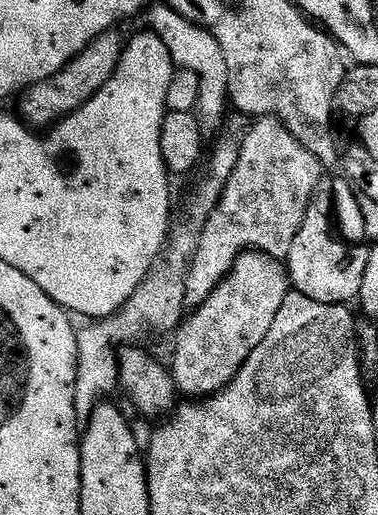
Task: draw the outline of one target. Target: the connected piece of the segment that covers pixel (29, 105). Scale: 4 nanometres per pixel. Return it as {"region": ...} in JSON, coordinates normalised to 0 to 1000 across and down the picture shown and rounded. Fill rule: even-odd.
{"region":[[[291,60],[254,72],[212,107],[172,134],[159,134],[122,157],[103,157],[77,167],[53,183],[56,219],[69,243],[98,254],[119,254],[151,241],[164,227],[188,223],[220,208],[294,153],[304,130],[320,113],[325,93],[323,74],[307,72],[307,62]]]}

